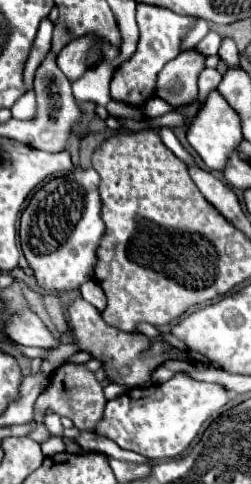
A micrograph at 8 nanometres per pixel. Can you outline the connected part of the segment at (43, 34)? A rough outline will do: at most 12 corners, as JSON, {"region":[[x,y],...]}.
{"region":[[44,18],[26,62],[24,82],[32,86],[34,70],[46,58],[54,24]]}

